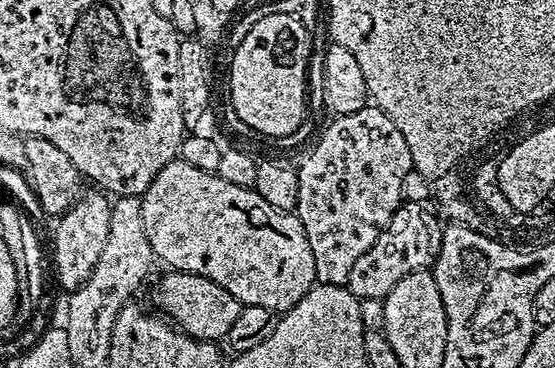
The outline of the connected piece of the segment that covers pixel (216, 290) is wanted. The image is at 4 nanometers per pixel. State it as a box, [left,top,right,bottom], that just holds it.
[158,271,244,341]

